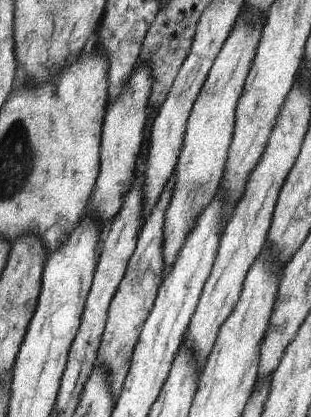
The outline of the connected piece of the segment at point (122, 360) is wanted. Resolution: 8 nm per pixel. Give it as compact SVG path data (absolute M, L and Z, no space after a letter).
M174 174L167 181L166 188L159 197L158 203L152 208L152 213L140 228L138 241L133 256L129 259L123 280L114 294L108 308L108 317L98 348L95 369L102 367L106 371L110 393L116 400L120 396L122 386L127 376L132 354L137 344L143 325L153 308L158 288L163 280L164 260L162 257L163 225L165 209L172 195Z

